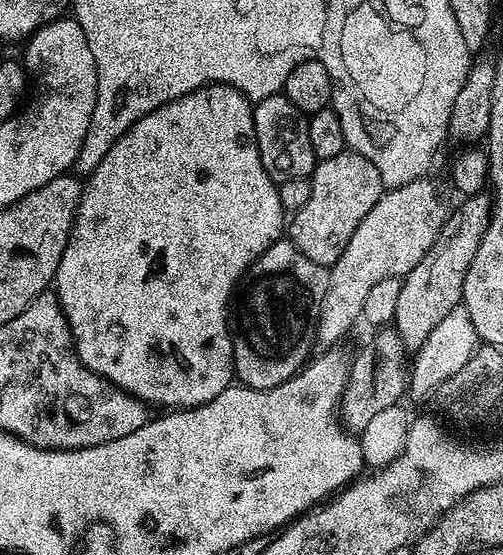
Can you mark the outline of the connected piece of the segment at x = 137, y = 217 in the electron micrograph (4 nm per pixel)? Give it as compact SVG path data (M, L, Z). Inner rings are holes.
M210 83L208 87L197 89L185 97L177 97L177 101L169 101L153 109L153 113L141 117L115 142L113 149L109 149L109 153L101 157L97 169L93 169L83 183L83 195L75 211L68 244L61 254L53 282L53 290L59 296L59 308L63 310L63 316L71 327L75 354L90 371L107 379L114 387L128 391L152 408L186 409L213 401L219 391L233 383L229 330L229 304L233 292L251 262L261 257L261 253L265 253L269 245L278 243L284 231L285 212L279 188L265 173L265 165L261 165L261 153L257 149L253 103L240 88L233 87L230 83Z

